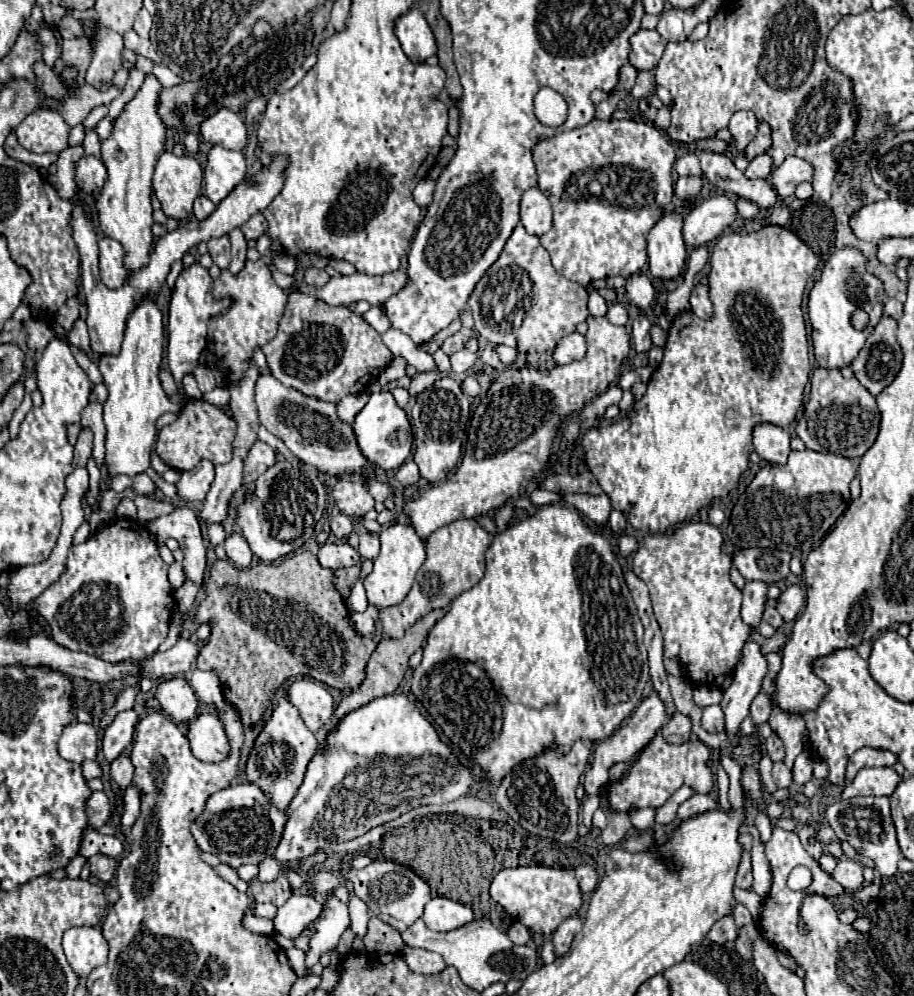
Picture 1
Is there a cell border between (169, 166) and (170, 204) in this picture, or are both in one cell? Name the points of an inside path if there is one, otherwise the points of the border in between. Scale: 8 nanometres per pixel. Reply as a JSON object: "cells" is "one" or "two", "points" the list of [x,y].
{"cells":"one","points":[[178,195],[171,205]]}

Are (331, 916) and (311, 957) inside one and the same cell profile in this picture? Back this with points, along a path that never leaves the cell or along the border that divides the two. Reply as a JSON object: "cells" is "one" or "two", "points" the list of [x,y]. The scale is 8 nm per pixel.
{"cells":"one","points":[[323,937]]}

